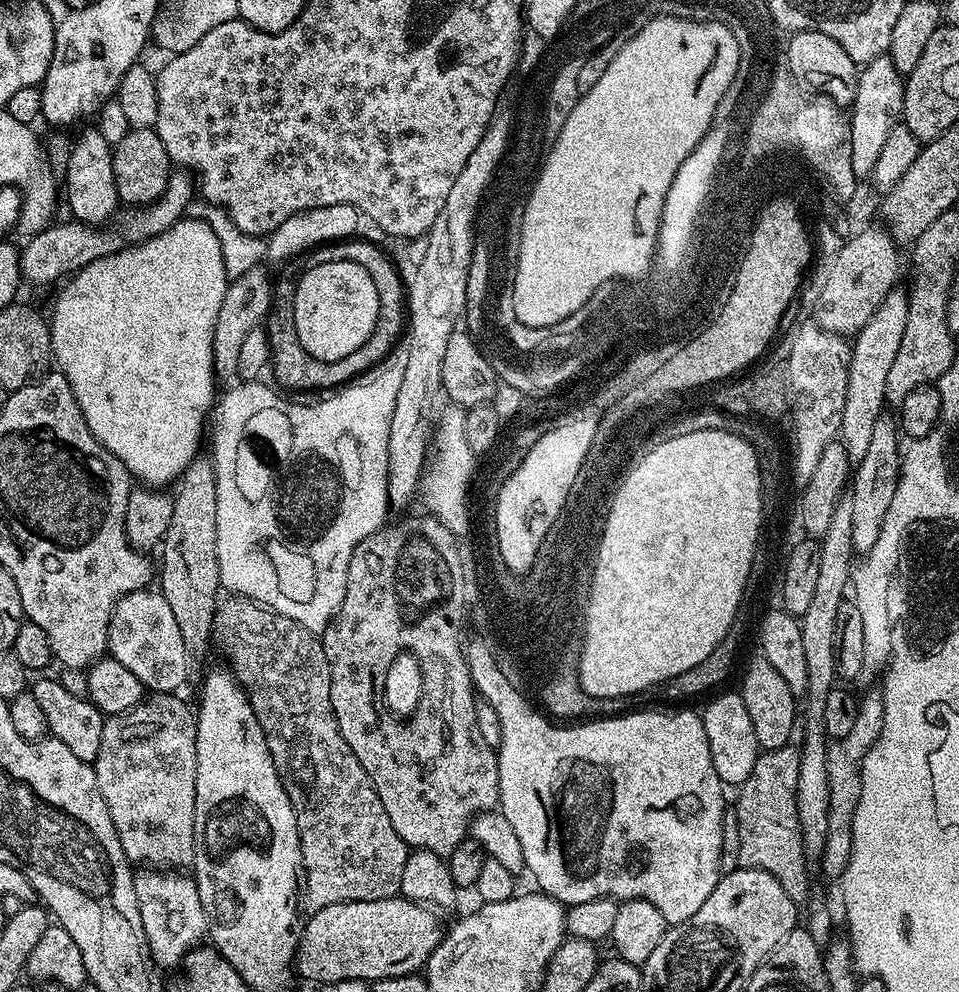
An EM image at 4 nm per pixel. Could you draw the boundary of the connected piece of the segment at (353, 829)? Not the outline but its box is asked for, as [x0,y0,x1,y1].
[211,594,410,913]

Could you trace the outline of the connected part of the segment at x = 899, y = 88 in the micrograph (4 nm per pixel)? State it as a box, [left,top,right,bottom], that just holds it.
[850,54,905,178]

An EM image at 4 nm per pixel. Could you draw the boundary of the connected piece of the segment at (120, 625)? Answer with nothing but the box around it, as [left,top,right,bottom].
[108,590,186,693]

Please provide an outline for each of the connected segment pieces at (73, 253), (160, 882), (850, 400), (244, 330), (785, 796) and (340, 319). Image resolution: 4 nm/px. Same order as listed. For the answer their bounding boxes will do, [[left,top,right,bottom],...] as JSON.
[[19,170,193,284],[134,870,208,969],[839,286,908,466],[212,266,274,381],[734,746,808,906],[292,260,378,362]]

